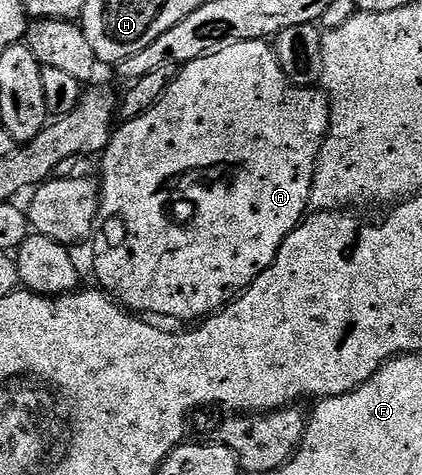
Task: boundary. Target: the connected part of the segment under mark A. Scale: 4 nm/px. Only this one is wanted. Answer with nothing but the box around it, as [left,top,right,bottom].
[93,40,331,322]

